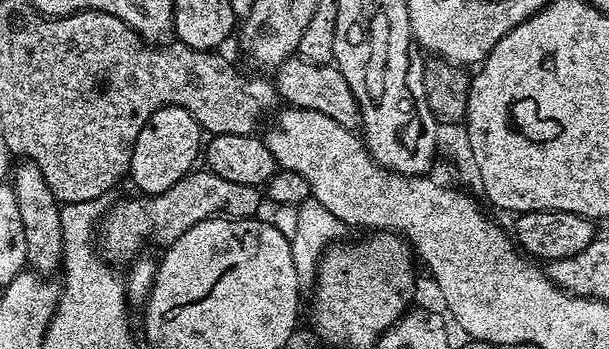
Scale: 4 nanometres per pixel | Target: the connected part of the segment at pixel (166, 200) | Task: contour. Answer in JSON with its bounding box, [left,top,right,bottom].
[99,170,263,262]

